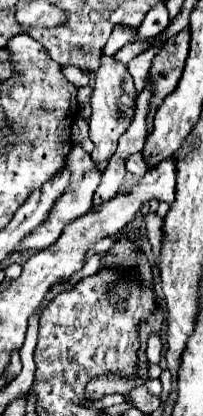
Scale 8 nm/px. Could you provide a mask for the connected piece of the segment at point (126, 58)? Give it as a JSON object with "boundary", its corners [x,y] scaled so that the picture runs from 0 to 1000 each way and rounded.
{"boundary":[[[739,91],[704,99],[621,106],[567,132],[567,142],[626,156],[650,142],[675,137],[700,123],[734,113]]]}

